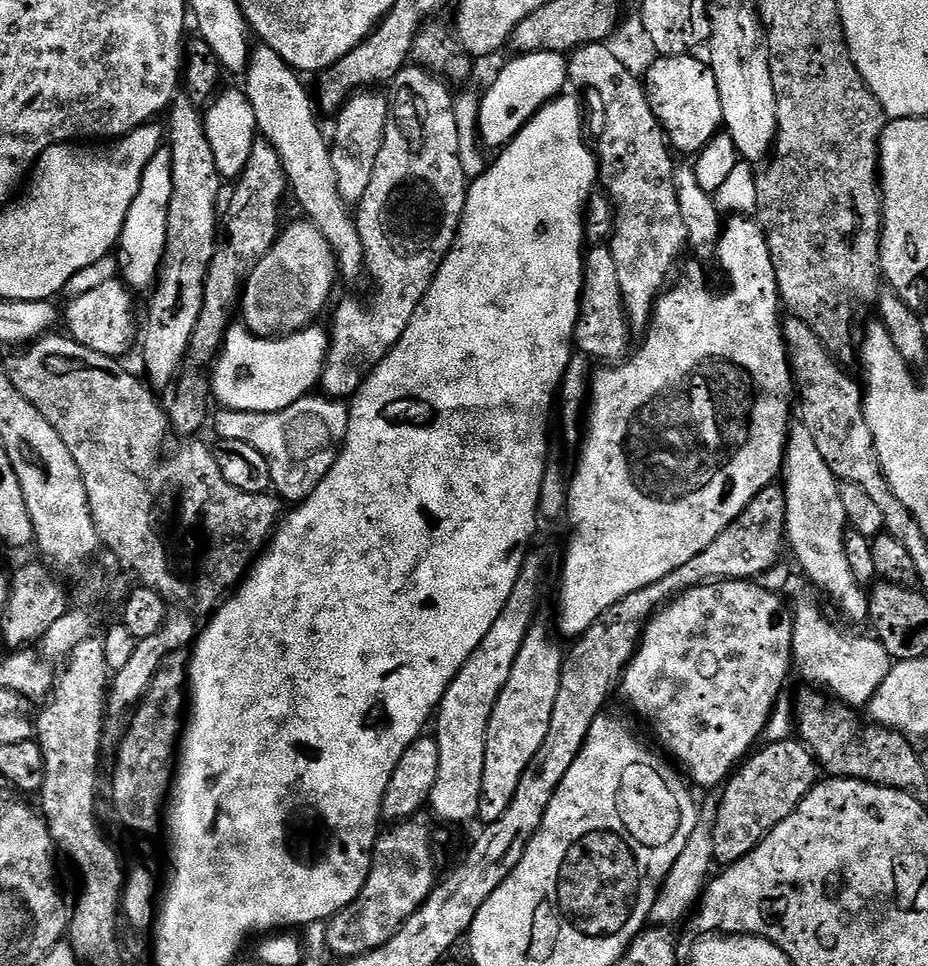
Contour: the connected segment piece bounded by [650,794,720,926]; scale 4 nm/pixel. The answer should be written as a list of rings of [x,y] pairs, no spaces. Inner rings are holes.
[[[716,794],[709,796],[712,797],[705,804],[703,801],[699,805],[694,834],[690,834],[689,840],[686,841],[686,850],[682,850],[682,854],[678,854],[678,862],[674,862],[674,866],[670,866],[670,874],[666,874],[666,878],[660,883],[660,893],[656,895],[650,917],[653,925],[672,926],[672,923],[678,921],[682,916],[687,917],[699,905],[700,897],[703,896],[708,881],[713,875],[716,864],[714,822],[718,818],[720,797]]]

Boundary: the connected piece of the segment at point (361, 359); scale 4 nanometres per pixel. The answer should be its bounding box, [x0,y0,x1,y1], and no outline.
[320,66,470,401]

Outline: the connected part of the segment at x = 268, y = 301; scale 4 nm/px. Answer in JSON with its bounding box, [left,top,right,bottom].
[242,218,338,338]

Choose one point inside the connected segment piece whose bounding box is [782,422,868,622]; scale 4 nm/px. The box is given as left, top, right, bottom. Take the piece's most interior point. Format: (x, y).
(817, 525)

